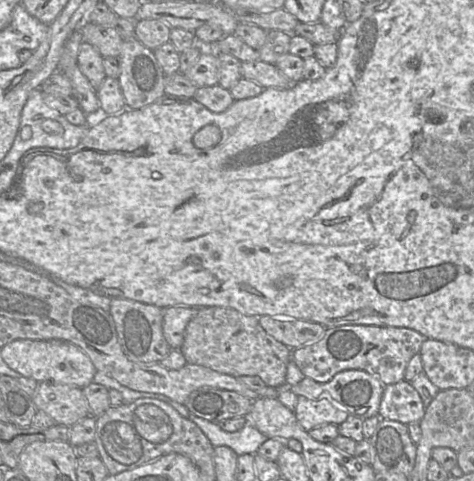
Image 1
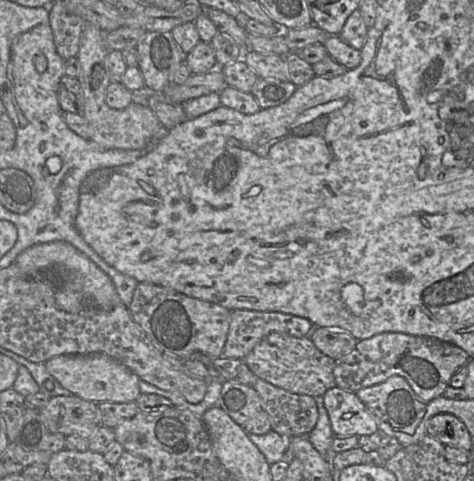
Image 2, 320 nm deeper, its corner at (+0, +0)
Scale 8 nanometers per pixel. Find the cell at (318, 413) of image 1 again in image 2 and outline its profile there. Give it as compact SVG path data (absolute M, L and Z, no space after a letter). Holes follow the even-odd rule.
M334 387L322 399L336 437L366 436L378 431L375 416L355 393Z

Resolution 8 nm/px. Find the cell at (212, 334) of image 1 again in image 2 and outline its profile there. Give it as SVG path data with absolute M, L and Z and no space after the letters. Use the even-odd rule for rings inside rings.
M271 333L243 361L258 378L291 393L322 397L327 390L336 387L333 376L335 360L318 350L309 337Z

